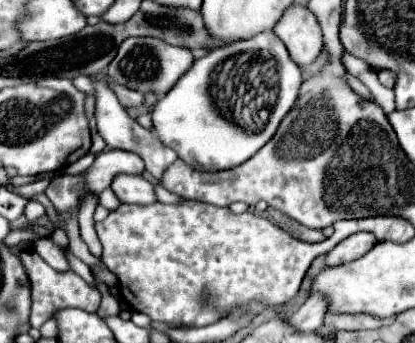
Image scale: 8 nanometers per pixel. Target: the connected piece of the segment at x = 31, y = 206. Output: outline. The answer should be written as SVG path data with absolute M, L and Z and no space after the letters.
M29 200L23 214L29 222L37 222L37 220L45 214L45 208L43 208L43 204L37 202L37 200Z

